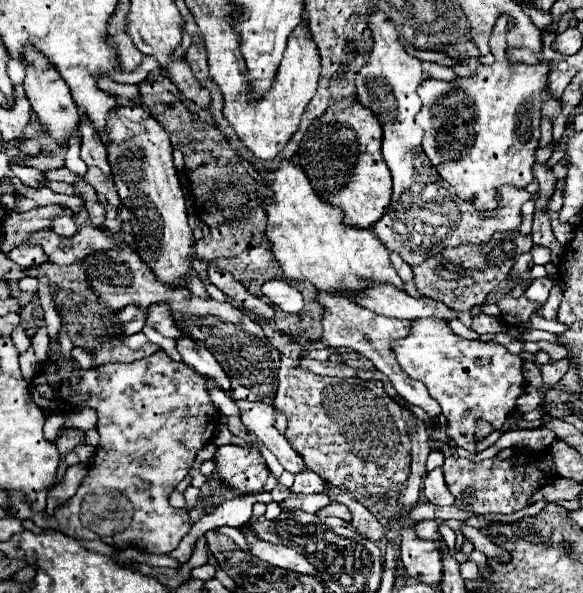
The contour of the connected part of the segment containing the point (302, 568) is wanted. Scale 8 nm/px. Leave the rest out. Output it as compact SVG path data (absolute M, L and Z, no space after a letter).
M252 532L244 534L252 554L272 566L280 566L286 570L294 570L298 574L308 574L308 576L316 576L316 568L312 568L312 564L308 564L306 556L300 556L300 552L296 552L294 548L288 546L276 546L276 544L268 544L258 540L256 536L252 536Z

